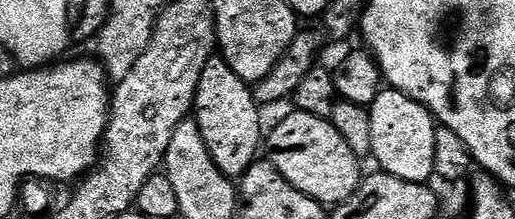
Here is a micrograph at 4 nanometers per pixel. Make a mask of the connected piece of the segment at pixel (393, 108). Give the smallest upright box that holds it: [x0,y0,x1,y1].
[368,90,439,184]

